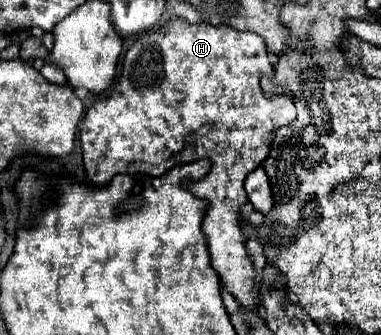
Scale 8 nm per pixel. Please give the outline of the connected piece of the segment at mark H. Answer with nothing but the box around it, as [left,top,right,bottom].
[81,18,295,308]

